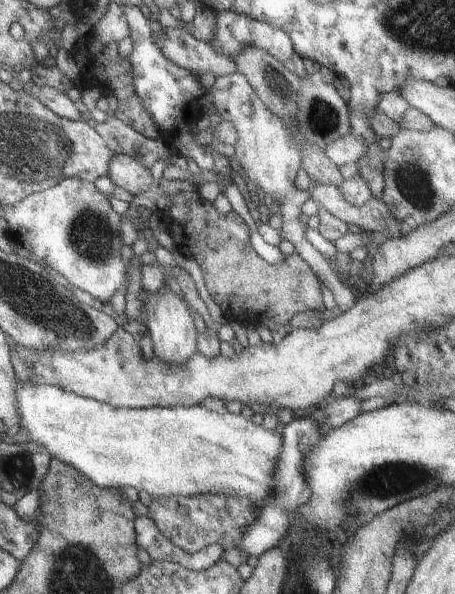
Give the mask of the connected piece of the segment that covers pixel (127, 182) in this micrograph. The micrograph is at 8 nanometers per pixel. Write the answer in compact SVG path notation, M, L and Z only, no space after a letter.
M125 154L112 156L107 176L115 186L120 186L133 195L156 187L153 173L146 170L146 166L142 166L140 162L136 162L134 158Z

